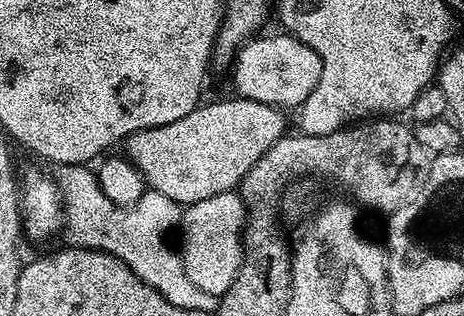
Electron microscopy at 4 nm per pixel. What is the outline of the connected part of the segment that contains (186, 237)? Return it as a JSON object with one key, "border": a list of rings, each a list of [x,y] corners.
{"border":[[[238,192],[209,196],[209,200],[201,200],[182,211],[181,257],[185,276],[189,276],[189,280],[193,280],[197,288],[216,296],[222,296],[227,291],[233,277],[231,258],[239,260],[243,256],[243,228],[246,225],[247,208]]]}

